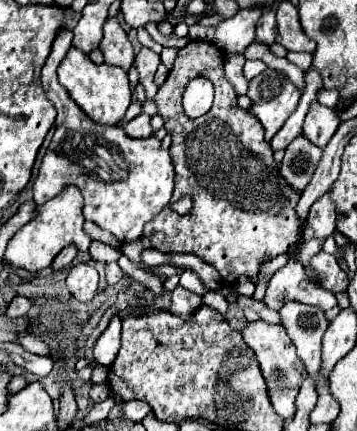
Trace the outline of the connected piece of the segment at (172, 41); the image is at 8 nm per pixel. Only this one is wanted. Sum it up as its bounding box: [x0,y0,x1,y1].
[145,23,189,49]

